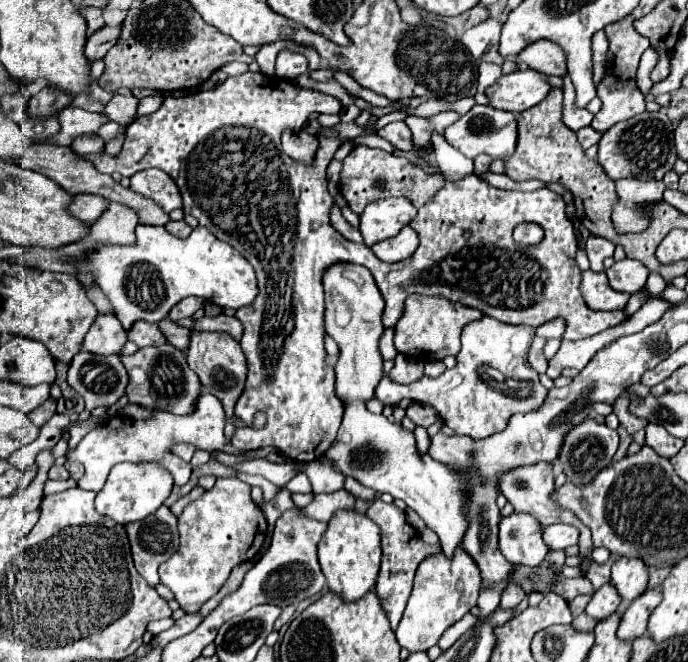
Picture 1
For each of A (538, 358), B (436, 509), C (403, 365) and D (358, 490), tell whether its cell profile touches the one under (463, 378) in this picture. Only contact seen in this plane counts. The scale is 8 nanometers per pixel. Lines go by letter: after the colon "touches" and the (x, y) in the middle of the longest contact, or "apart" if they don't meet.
A: touches (527, 358)
B: touches (377, 385)
C: touches (402, 384)
D: apart

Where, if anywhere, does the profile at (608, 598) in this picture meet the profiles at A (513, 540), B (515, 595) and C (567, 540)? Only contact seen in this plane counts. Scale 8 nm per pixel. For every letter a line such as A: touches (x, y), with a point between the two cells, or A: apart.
A: apart
B: apart
C: apart

